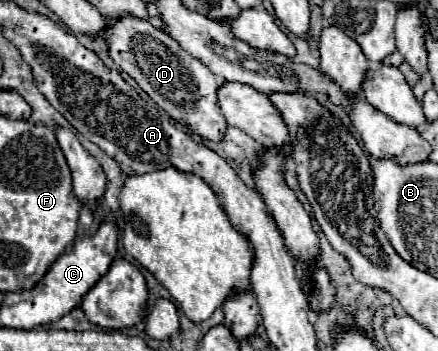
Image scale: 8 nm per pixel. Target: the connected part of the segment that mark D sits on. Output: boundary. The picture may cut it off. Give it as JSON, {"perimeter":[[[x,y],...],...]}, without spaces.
{"perimeter":[[[121,17],[111,23],[105,33],[109,41],[111,59],[131,75],[137,85],[175,121],[183,121],[193,133],[201,135],[209,141],[221,141],[225,133],[225,117],[217,105],[217,89],[221,85],[221,77],[213,75],[199,59],[193,59],[175,39],[171,39],[165,31],[157,31],[145,19]]]}

